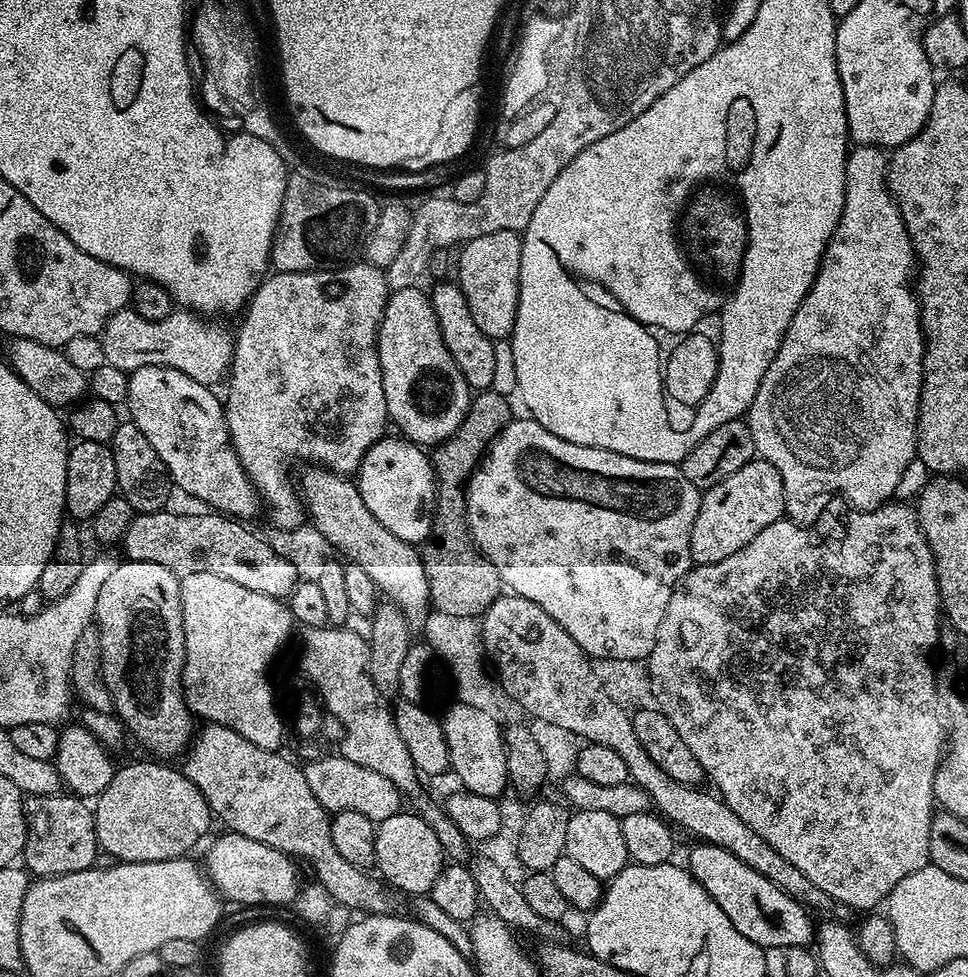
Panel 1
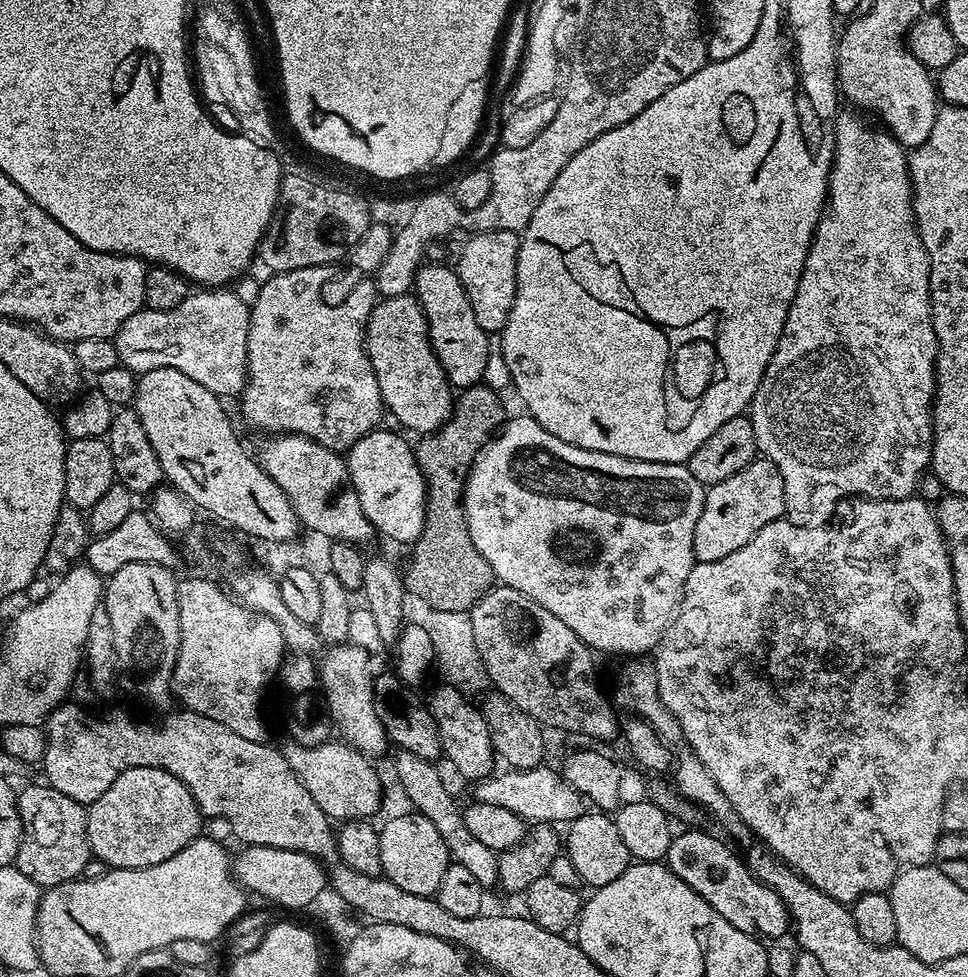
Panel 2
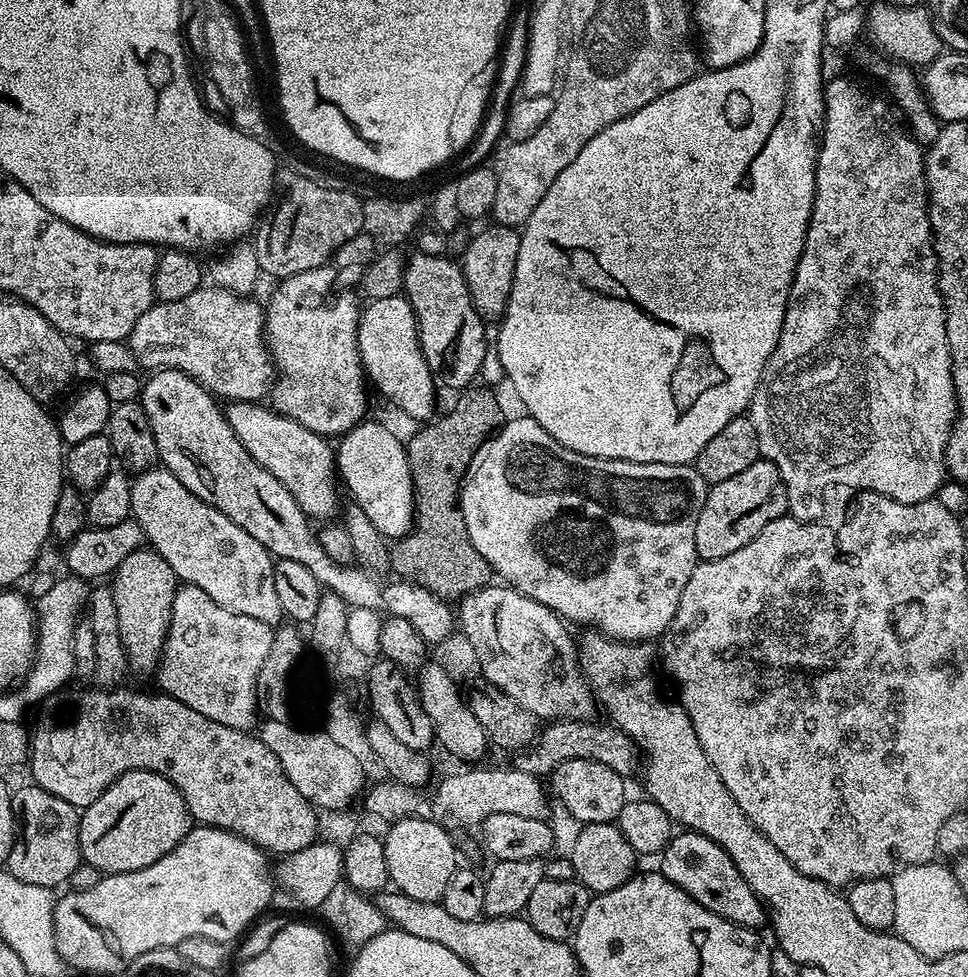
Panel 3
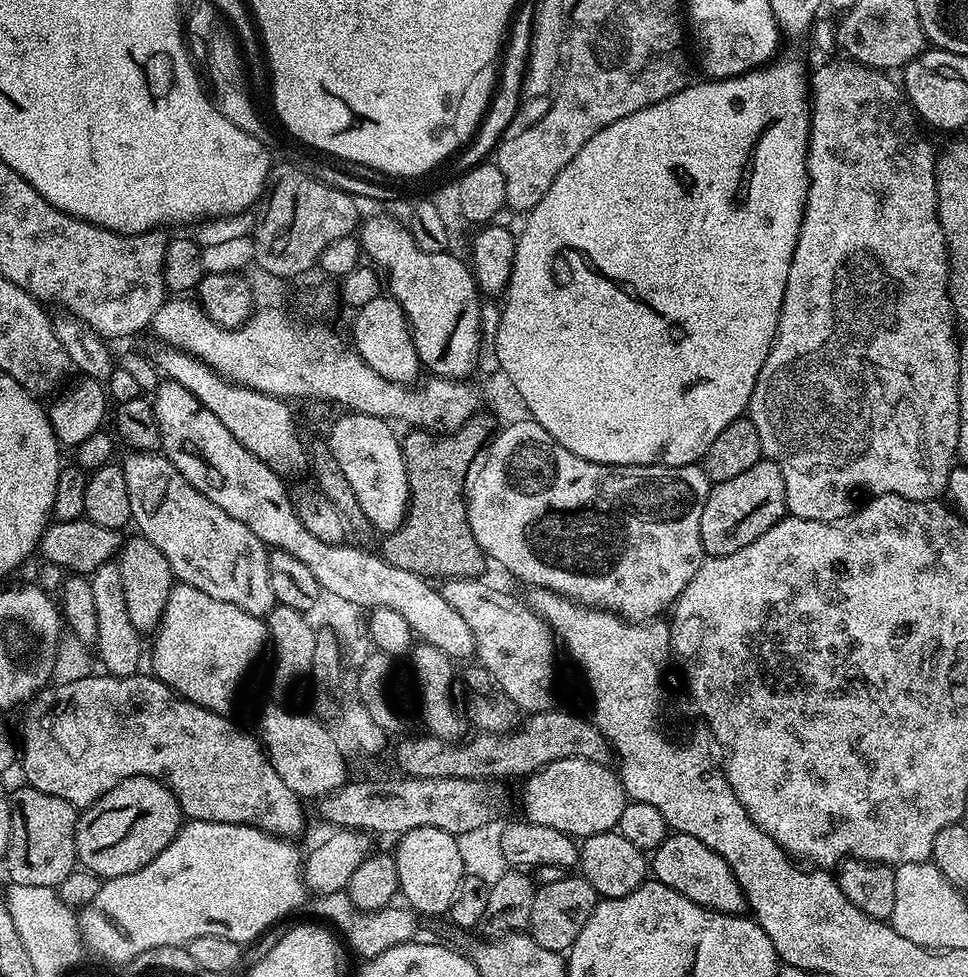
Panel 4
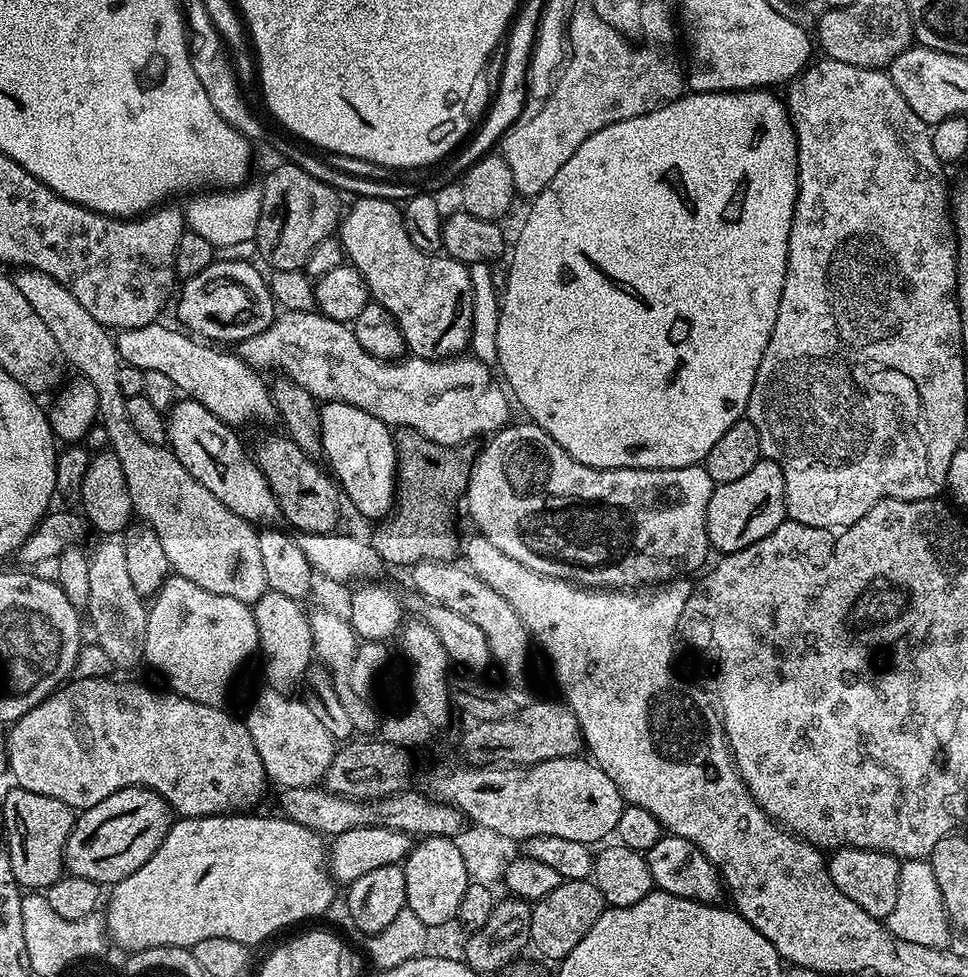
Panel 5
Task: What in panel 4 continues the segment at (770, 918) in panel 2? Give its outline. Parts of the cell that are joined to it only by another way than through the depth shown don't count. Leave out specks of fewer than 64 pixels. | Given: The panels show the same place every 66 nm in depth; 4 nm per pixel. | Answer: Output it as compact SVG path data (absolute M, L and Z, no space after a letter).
M671 833L652 853L650 870L656 880L678 890L684 897L697 902L703 908L732 915L745 911L744 896L733 871L726 865L726 860L693 835Z

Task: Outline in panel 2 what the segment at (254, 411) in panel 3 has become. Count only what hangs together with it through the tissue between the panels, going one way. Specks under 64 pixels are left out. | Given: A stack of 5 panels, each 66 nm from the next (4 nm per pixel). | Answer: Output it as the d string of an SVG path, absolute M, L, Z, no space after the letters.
M276 434L265 440L268 441L261 446L260 453L258 453L260 466L265 474L274 478L274 482L278 482L278 486L282 486L282 494L286 494L290 506L294 506L294 514L300 519L305 529L309 528L310 531L325 536L328 539L325 541L347 542L355 546L364 546L364 543L374 536L370 518L362 514L362 502L358 502L358 494L354 490L348 473L348 465L341 453L331 452L329 448L305 436Z

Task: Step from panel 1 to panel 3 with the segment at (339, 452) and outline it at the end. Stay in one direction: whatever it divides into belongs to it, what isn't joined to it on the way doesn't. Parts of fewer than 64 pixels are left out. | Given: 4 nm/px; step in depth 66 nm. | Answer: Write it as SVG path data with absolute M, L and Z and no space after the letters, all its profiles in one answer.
M324 268L306 270L302 274L285 276L275 285L264 308L264 342L268 345L268 355L275 371L279 373L270 389L271 407L283 416L294 418L294 422L306 426L306 430L314 430L319 436L339 438L365 419L364 411L368 408L369 389L358 350L362 304L356 301L352 292L342 293L333 304L324 304L324 274Z

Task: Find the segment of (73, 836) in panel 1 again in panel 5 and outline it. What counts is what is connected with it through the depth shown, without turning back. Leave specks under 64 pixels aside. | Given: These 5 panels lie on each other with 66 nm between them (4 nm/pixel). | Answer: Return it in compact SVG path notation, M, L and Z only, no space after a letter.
M42 794L42 798L20 804L20 814L28 838L6 838L10 867L14 869L14 878L21 889L47 890L65 871L64 851L74 823L73 809L58 798L46 798L46 794Z

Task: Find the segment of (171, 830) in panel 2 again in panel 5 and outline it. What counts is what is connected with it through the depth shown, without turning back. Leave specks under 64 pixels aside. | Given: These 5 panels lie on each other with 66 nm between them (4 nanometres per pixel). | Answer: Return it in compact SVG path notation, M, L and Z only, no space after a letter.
M128 787L116 791L98 802L97 806L85 809L75 819L64 851L65 869L71 875L92 880L101 886L115 885L153 856L173 822L169 805L149 788Z

